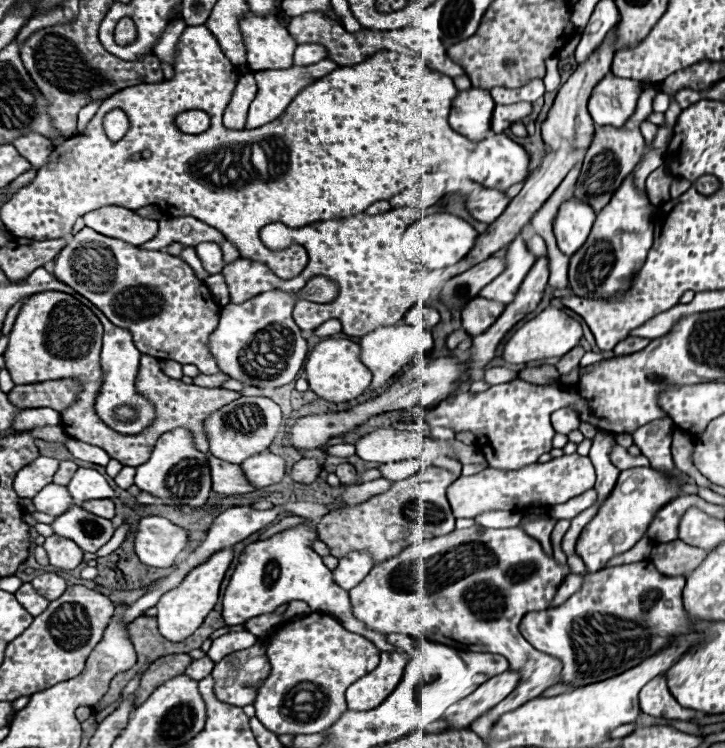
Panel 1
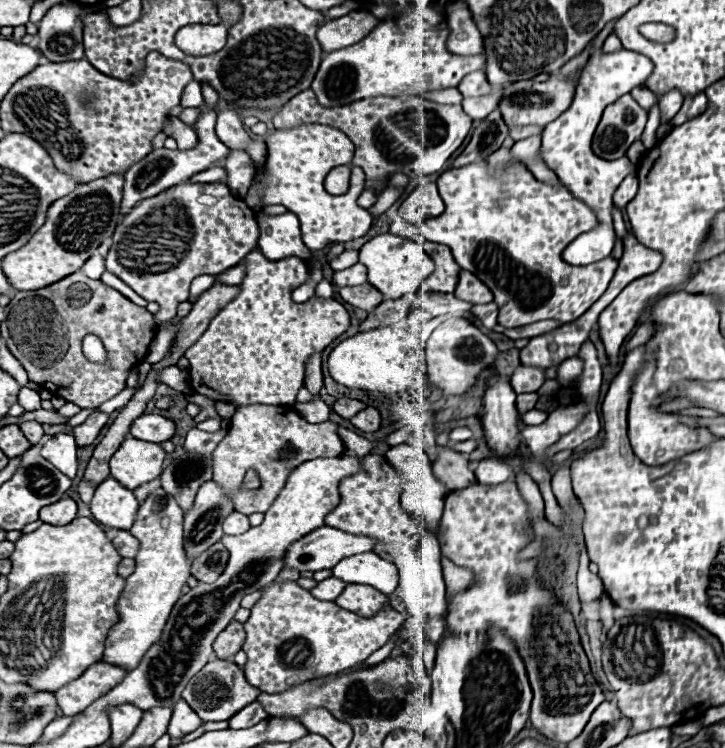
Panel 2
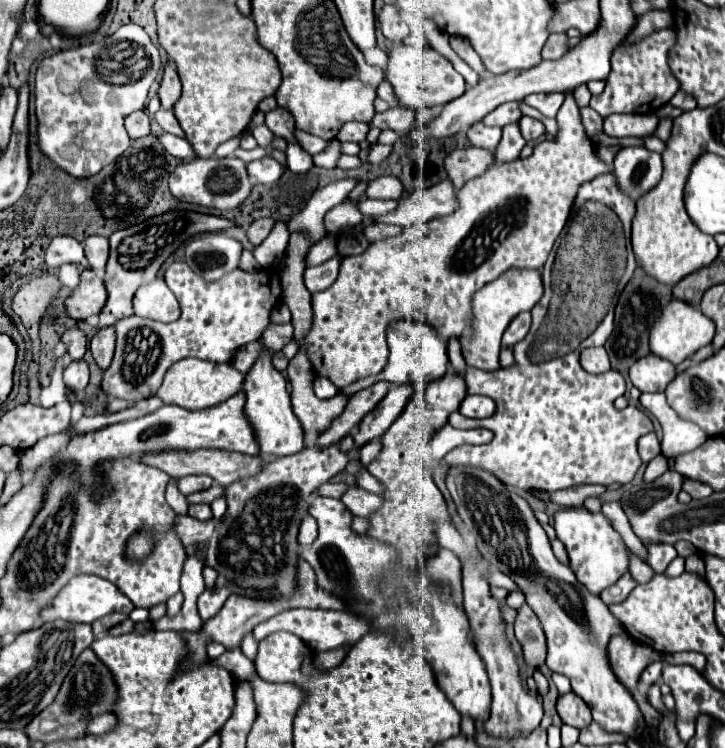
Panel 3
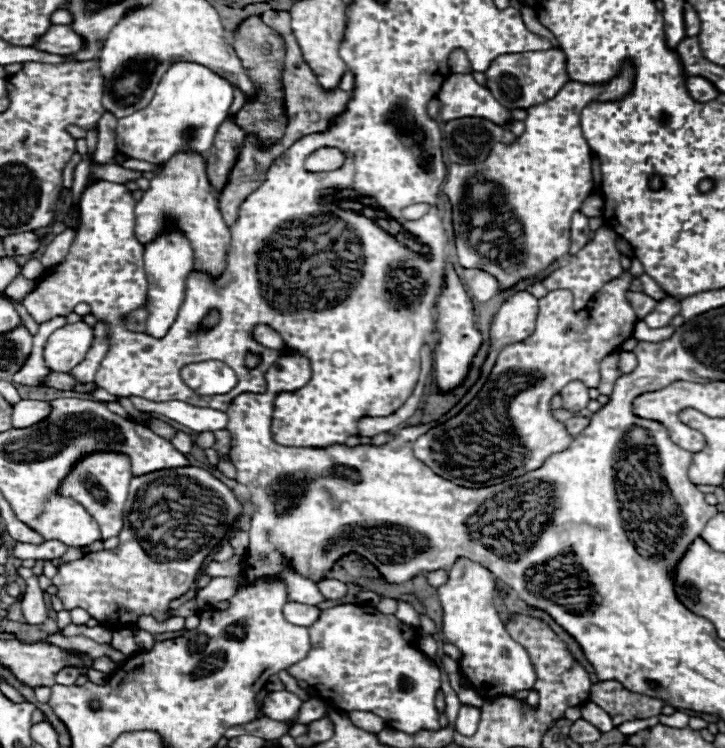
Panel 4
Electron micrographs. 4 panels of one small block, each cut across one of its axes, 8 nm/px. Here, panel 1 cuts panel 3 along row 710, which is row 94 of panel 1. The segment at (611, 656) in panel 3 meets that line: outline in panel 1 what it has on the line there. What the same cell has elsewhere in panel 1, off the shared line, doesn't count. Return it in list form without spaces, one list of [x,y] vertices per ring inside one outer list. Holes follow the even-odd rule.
[[[646,88],[638,100],[638,108],[634,112],[634,116],[630,118],[630,122],[626,122],[622,128],[612,128],[612,126],[598,126],[594,140],[586,152],[584,158],[584,166],[582,166],[582,174],[576,182],[576,200],[582,204],[590,204],[594,208],[594,212],[598,214],[614,196],[614,192],[618,190],[618,184],[622,184],[622,180],[632,174],[632,170],[636,168],[636,164],[642,160],[642,152],[644,152],[644,138],[640,134],[638,124],[642,120],[646,120],[646,116],[652,112],[652,100],[658,94],[656,88]]]

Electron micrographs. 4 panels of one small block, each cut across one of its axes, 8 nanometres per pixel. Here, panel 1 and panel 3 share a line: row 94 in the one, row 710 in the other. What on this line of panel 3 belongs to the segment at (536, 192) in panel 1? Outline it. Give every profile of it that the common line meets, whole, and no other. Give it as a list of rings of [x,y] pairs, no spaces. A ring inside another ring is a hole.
[[[574,692],[562,694],[562,696],[558,698],[556,710],[558,710],[558,716],[562,718],[562,722],[568,724],[568,726],[584,728],[584,726],[588,726],[588,724],[592,722],[590,708],[588,708],[586,702],[584,702],[582,698],[578,698]]]

